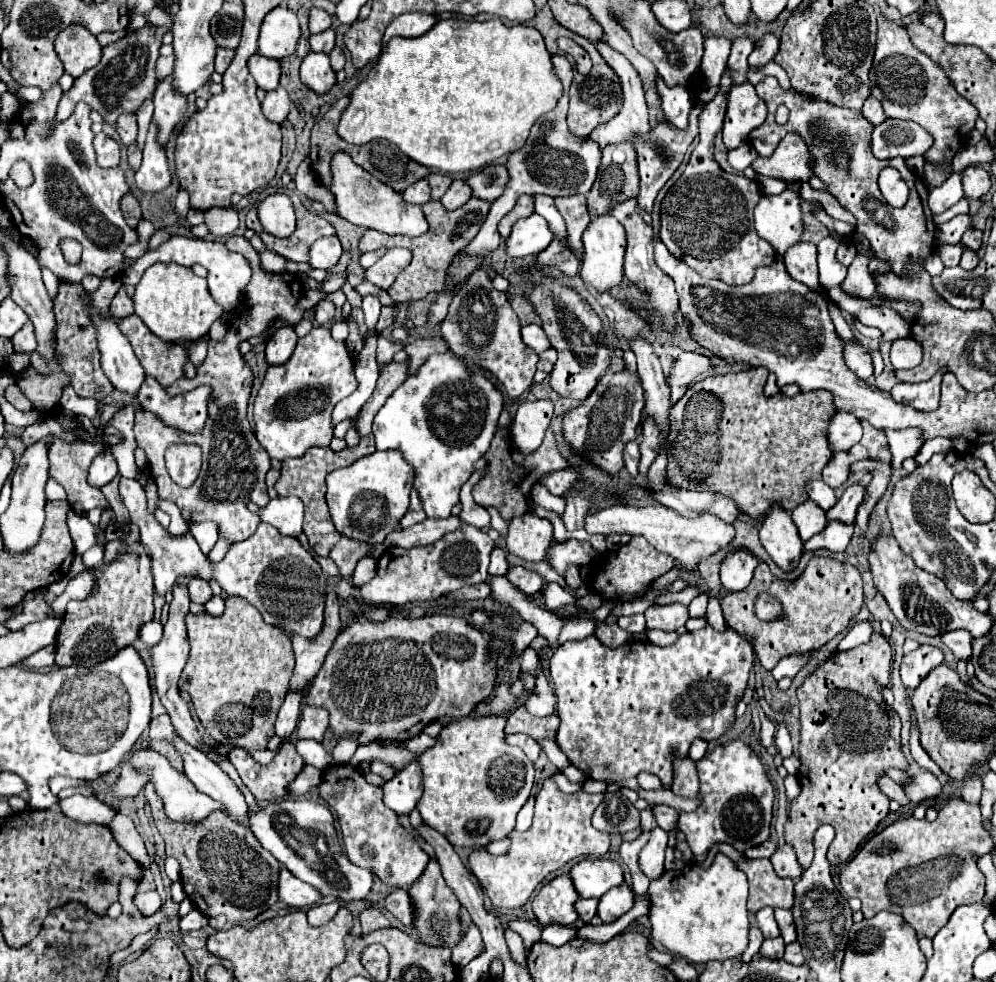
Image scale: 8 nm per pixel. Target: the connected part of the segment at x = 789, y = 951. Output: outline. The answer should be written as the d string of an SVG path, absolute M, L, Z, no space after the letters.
M798 942L786 944L784 958L786 958L790 964L794 964L794 966L800 966L800 964L804 964L804 956L802 956L802 952L800 952L800 944L798 944Z

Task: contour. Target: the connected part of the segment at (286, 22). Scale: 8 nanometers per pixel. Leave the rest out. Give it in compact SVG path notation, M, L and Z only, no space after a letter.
M282 4L274 8L262 22L258 52L262 56L282 60L294 52L298 38L300 38L298 18L290 8Z

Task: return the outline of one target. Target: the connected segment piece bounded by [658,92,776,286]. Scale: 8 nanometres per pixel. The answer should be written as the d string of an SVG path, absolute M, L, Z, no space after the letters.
M718 94L700 114L700 142L692 150L690 162L678 182L666 192L660 206L660 240L686 266L704 278L718 278L730 286L750 282L756 268L774 262L774 248L754 230L752 210L762 192L756 180L724 172L714 160L714 136L722 130L726 114L726 94Z

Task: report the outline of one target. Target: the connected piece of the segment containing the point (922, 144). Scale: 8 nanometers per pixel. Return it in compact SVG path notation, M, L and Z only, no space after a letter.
M886 120L874 126L872 152L876 158L924 156L934 138L918 124L908 120Z

